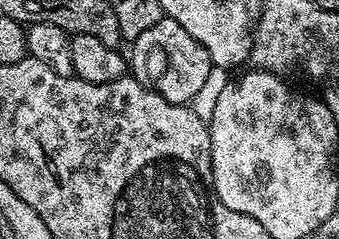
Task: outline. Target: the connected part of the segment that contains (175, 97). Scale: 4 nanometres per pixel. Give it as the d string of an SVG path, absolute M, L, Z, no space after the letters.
M163 18L156 26L148 26L140 38L132 41L134 53L129 53L128 64L132 69L133 79L145 87L158 92L168 102L189 105L194 99L196 90L204 86L211 70L210 55L180 22Z

